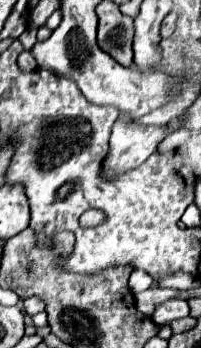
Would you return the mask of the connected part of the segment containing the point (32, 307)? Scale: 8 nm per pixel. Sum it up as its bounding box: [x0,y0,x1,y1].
[23,296,45,316]

